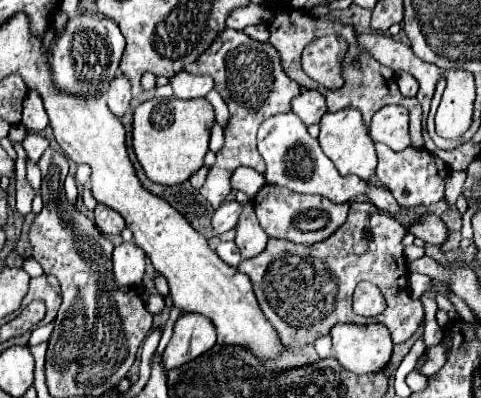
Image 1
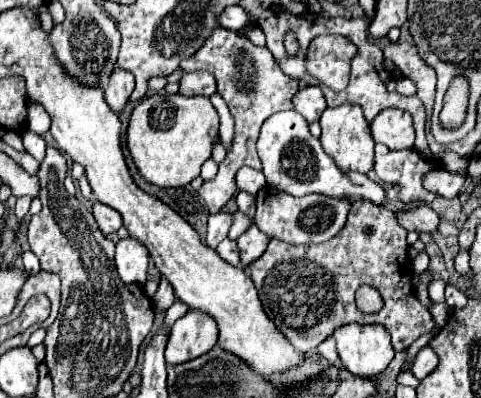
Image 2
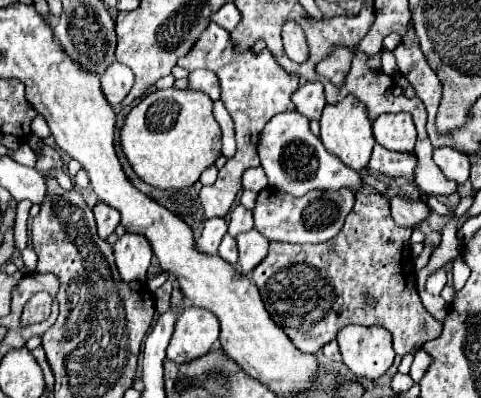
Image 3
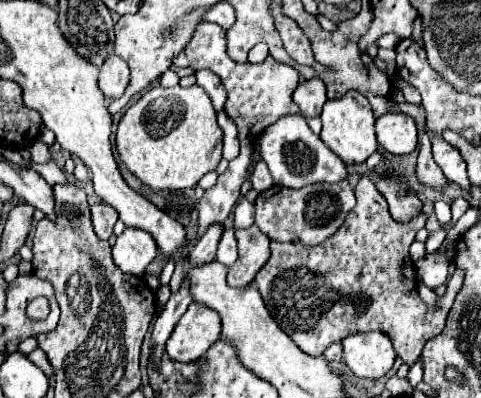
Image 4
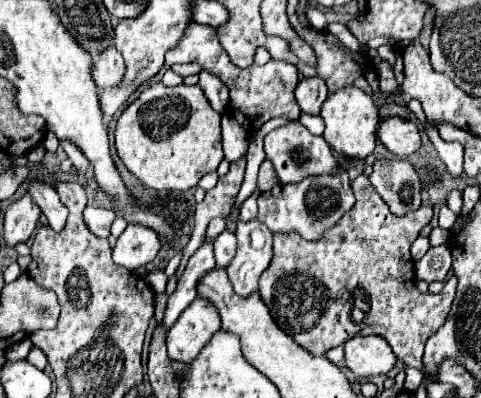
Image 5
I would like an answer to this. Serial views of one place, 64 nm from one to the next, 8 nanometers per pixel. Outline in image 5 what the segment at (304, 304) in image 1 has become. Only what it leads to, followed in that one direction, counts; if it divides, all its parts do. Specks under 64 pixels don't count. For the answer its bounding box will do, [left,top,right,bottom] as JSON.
[258,174,458,370]

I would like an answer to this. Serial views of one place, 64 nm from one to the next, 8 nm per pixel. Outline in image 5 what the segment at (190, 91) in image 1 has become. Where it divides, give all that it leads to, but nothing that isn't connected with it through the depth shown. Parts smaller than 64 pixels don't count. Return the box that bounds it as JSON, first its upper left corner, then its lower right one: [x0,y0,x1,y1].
[198,70,228,114]

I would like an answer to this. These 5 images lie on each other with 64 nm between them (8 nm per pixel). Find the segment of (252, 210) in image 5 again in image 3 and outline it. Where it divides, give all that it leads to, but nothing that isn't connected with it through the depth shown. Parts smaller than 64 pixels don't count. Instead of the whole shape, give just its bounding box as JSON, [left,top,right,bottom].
[228,204,254,238]

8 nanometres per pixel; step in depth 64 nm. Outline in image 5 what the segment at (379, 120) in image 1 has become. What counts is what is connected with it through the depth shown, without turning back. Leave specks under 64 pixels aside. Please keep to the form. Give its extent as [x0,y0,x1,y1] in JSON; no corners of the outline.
[378,116,420,156]

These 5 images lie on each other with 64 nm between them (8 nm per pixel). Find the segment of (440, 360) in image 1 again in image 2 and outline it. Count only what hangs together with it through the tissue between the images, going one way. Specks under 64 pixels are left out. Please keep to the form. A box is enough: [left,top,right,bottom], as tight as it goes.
[412,346,438,380]

